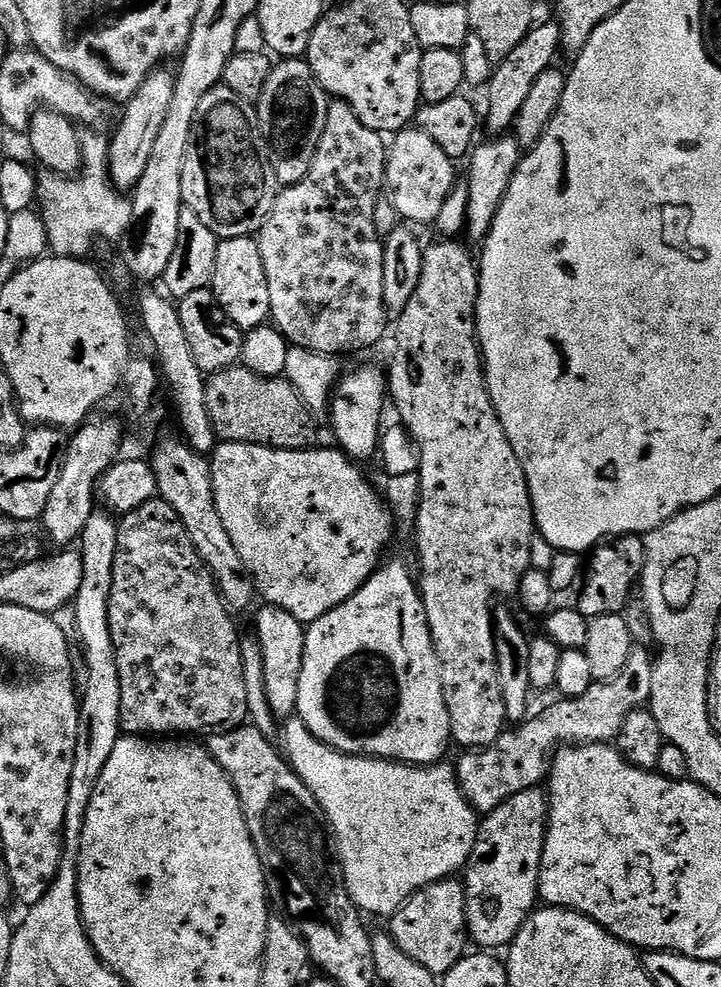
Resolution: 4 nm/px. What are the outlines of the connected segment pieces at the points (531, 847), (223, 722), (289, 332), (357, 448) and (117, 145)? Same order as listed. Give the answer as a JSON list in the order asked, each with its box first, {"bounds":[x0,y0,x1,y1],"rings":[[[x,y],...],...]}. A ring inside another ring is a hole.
[{"bounds":[462,787,548,950],"rings":[[[539,787],[527,788],[502,802],[479,821],[476,841],[467,864],[462,869],[466,894],[466,922],[471,943],[480,950],[507,949],[522,930],[538,904],[540,895],[540,863],[544,849],[544,833],[548,831],[548,797]]]},{"bounds":[109,498,248,738],"rings":[[[155,498],[122,516],[117,530],[117,553],[114,554],[113,581],[109,594],[109,628],[118,658],[118,678],[122,690],[120,726],[129,737],[140,738],[145,734],[151,734],[153,737],[160,738],[163,737],[160,736],[163,732],[223,734],[235,732],[248,720],[246,678],[240,653],[242,641],[236,633],[236,624],[232,619],[234,619],[233,613],[224,603],[224,597],[220,595],[220,587],[216,585],[212,572],[204,565],[200,552],[190,540],[190,534],[186,532],[186,526],[182,524],[178,514],[167,502]]]},{"bounds":[258,102,386,357],"rings":[[[339,102],[329,103],[328,117],[326,118],[326,126],[322,130],[322,138],[318,142],[318,150],[314,154],[314,162],[310,162],[310,174],[306,174],[306,178],[302,178],[302,182],[297,184],[287,185],[277,195],[274,206],[270,210],[270,214],[266,218],[266,222],[260,228],[258,233],[258,243],[260,245],[260,253],[262,254],[262,262],[266,266],[266,282],[270,286],[270,310],[272,311],[270,320],[275,327],[280,329],[281,334],[284,335],[284,339],[288,341],[289,345],[293,348],[305,348],[306,351],[312,351],[314,353],[320,353],[327,357],[339,357],[339,352],[364,352],[367,348],[372,348],[380,339],[384,336],[384,320],[386,321],[386,313],[384,310],[384,303],[382,302],[382,278],[384,277],[384,242],[381,233],[376,230],[376,205],[381,203],[382,196],[380,196],[380,186],[384,182],[384,176],[386,180],[386,168],[384,172],[384,140],[385,137],[379,132],[370,130],[366,126],[362,126],[362,122],[358,122],[358,118],[352,110],[350,110],[348,104],[342,104]]]},{"bounds":[330,368,386,462],"rings":[[[360,368],[343,380],[344,377],[335,385],[330,401],[332,428],[336,431],[335,443],[351,459],[365,462],[372,455],[377,455],[378,445],[381,443],[380,411],[384,408],[384,400],[386,404],[386,380],[376,368]]]},{"bounds":[108,70,175,189],"rings":[[[157,70],[146,78],[140,89],[131,100],[123,105],[124,117],[116,128],[108,145],[108,179],[117,189],[135,189],[137,182],[146,171],[146,162],[150,162],[150,153],[154,150],[154,142],[158,138],[158,130],[162,130],[162,122],[166,122],[166,113],[170,110],[170,102],[174,102],[175,75],[170,71]]]}]

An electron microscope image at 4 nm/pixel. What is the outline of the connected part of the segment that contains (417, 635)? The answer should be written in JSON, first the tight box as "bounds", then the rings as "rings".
{"bounds":[296,560,453,766],"rings":[[[392,560],[376,569],[372,577],[353,594],[344,604],[330,610],[322,618],[307,625],[304,634],[304,661],[302,662],[302,674],[298,682],[298,702],[296,712],[308,729],[308,733],[321,740],[323,744],[329,744],[337,752],[347,752],[350,756],[370,756],[382,760],[395,760],[402,764],[413,766],[427,766],[441,763],[445,759],[444,751],[448,744],[453,743],[452,727],[450,726],[450,714],[446,710],[446,698],[444,687],[440,677],[440,659],[436,653],[436,647],[432,641],[432,632],[428,629],[428,619],[424,613],[424,601],[420,598],[420,590],[414,576],[408,573],[408,568],[398,561]]]}

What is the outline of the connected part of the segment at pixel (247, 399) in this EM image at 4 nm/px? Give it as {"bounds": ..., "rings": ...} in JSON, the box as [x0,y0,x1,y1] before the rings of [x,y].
{"bounds":[205,366,317,450],"rings":[[[243,366],[223,368],[207,377],[205,405],[217,437],[229,444],[261,444],[263,448],[298,450],[317,443],[313,413],[284,376],[260,376]]]}

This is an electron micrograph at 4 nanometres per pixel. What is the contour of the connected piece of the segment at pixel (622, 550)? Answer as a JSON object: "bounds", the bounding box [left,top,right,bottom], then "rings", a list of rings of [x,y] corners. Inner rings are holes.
{"bounds":[574,535,644,618],"rings":[[[639,535],[617,536],[611,542],[601,543],[591,549],[588,558],[582,583],[578,588],[580,597],[574,601],[576,611],[581,612],[585,618],[623,613],[628,599],[637,591],[644,575],[643,539]]]}

